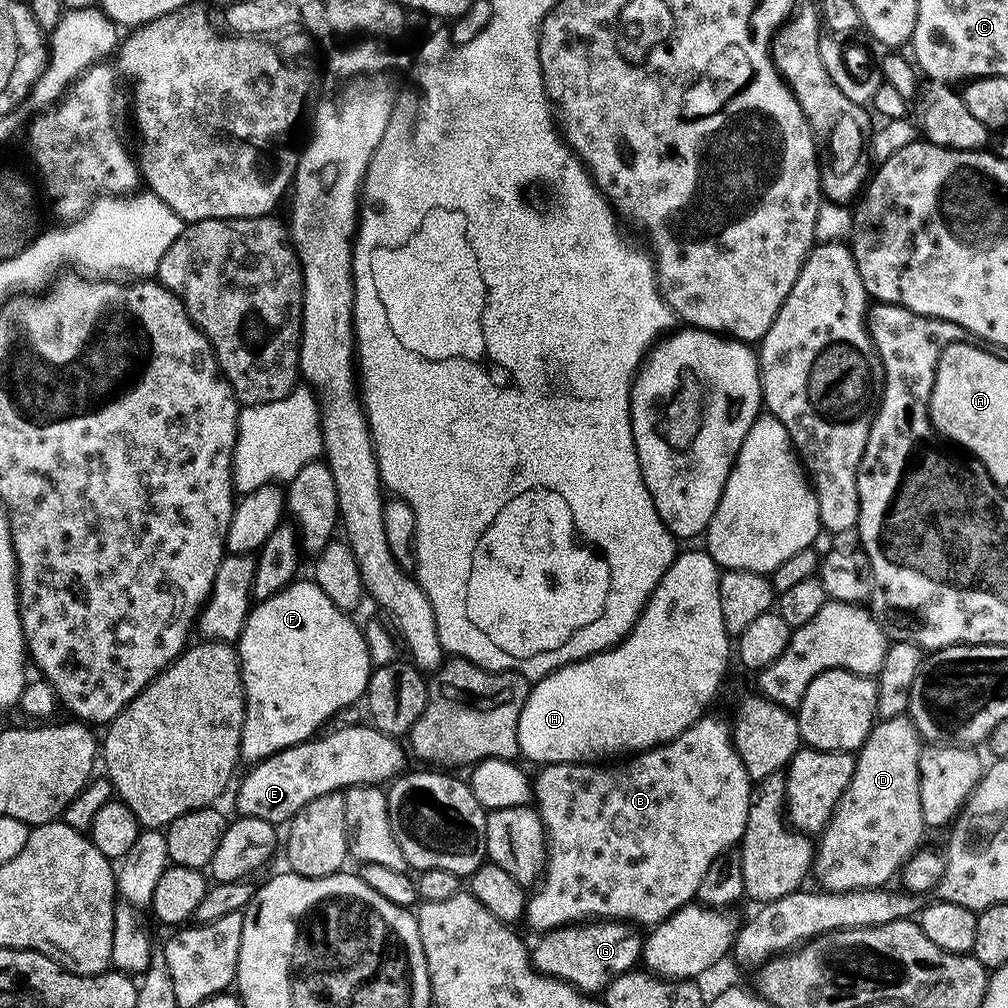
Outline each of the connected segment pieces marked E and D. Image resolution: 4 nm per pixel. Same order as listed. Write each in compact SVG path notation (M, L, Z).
M345 723L345 728L325 731L311 740L283 748L265 760L255 761L249 767L252 769L241 778L240 785L235 785L236 812L241 816L262 818L273 826L284 826L306 802L322 794L343 792L359 784L380 786L401 775L405 767L405 745L397 737L360 723Z
M907 715L880 718L872 725L866 742L855 753L854 778L832 811L828 824L819 833L814 844L811 875L821 889L840 893L862 891L864 888L883 889L892 875L903 869L905 861L921 847L926 825L922 818L922 798L918 778L918 758L922 741Z

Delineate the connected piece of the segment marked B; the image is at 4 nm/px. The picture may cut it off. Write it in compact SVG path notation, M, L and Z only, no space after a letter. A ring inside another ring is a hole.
M712 715L701 716L695 724L691 724L681 736L674 738L669 744L660 744L657 748L650 748L623 762L609 763L612 764L609 768L600 768L604 766L596 762L577 762L545 764L537 771L540 773L537 774L536 780L534 776L534 807L539 813L541 824L544 825L546 863L543 877L538 884L540 892L534 893L533 896L531 893L526 900L526 924L529 924L536 934L549 932L551 928L576 926L593 918L599 918L604 922L632 921L637 925L655 926L670 918L679 908L696 900L698 882L702 882L706 870L710 870L710 862L714 862L714 858L718 858L723 852L735 849L743 838L750 797L754 791L736 748L732 745L729 721L719 720Z

